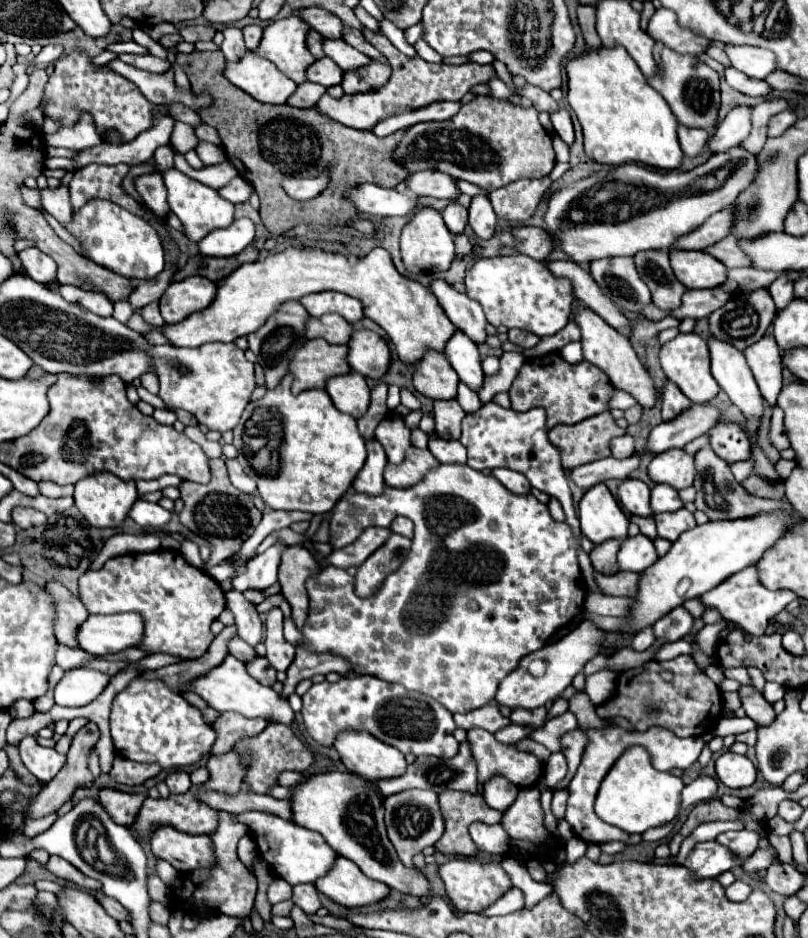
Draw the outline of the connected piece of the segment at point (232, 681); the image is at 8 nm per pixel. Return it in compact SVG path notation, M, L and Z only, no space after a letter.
M230 654L226 656L226 660L218 668L210 670L206 676L198 678L196 682L192 682L184 690L192 690L192 692L200 694L208 702L208 706L212 706L216 712L236 712L236 714L242 714L246 718L264 718L270 724L278 724L280 722L280 724L290 726L294 722L294 712L292 712L288 700L282 698L276 690L258 684L248 674L244 662L236 660Z

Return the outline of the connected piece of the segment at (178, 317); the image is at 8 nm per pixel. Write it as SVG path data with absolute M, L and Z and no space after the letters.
M202 276L172 282L160 298L160 312L166 324L178 324L194 312L210 306L216 298L216 284Z

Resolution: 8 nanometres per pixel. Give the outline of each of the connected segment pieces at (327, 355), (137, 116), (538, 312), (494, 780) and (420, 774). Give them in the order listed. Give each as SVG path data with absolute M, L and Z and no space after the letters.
M322 338L308 340L302 350L290 362L290 372L294 374L292 392L298 394L310 388L326 388L328 378L338 374L350 374L352 368L346 362L348 348L330 344Z
M72 52L54 64L54 72L46 84L44 96L50 100L46 116L58 118L62 126L74 124L82 110L94 116L100 134L108 128L116 128L126 142L134 140L140 132L152 126L150 122L152 104L146 102L146 98L142 98L138 86L134 86L134 82L122 78L120 74L114 74L112 70L94 68L90 64L90 58L82 52Z
M524 254L480 258L466 272L466 294L480 302L486 320L492 326L522 328L538 336L562 330L570 320L570 304L574 300L572 286L564 278L554 278L544 262L536 262Z
M494 774L482 788L482 794L488 802L488 806L504 812L506 806L510 806L510 802L514 802L514 798L518 796L518 786L514 786L510 780L506 780L504 776L500 778L500 774Z
M468 742L460 744L460 750L454 758L434 758L434 756L418 756L414 764L406 768L406 772L398 778L386 778L386 780L376 780L376 790L386 798L390 794L408 790L408 788L424 788L424 790L434 790L436 794L442 794L444 790L460 790L460 792L476 792L478 790L478 768L470 750Z

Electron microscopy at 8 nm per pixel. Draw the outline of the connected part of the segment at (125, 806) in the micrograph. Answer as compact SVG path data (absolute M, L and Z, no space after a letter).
M102 788L98 798L100 798L102 806L108 810L108 814L112 816L114 822L128 826L130 822L134 822L134 816L138 814L146 796L144 794L120 792L120 790L114 790L114 788Z

